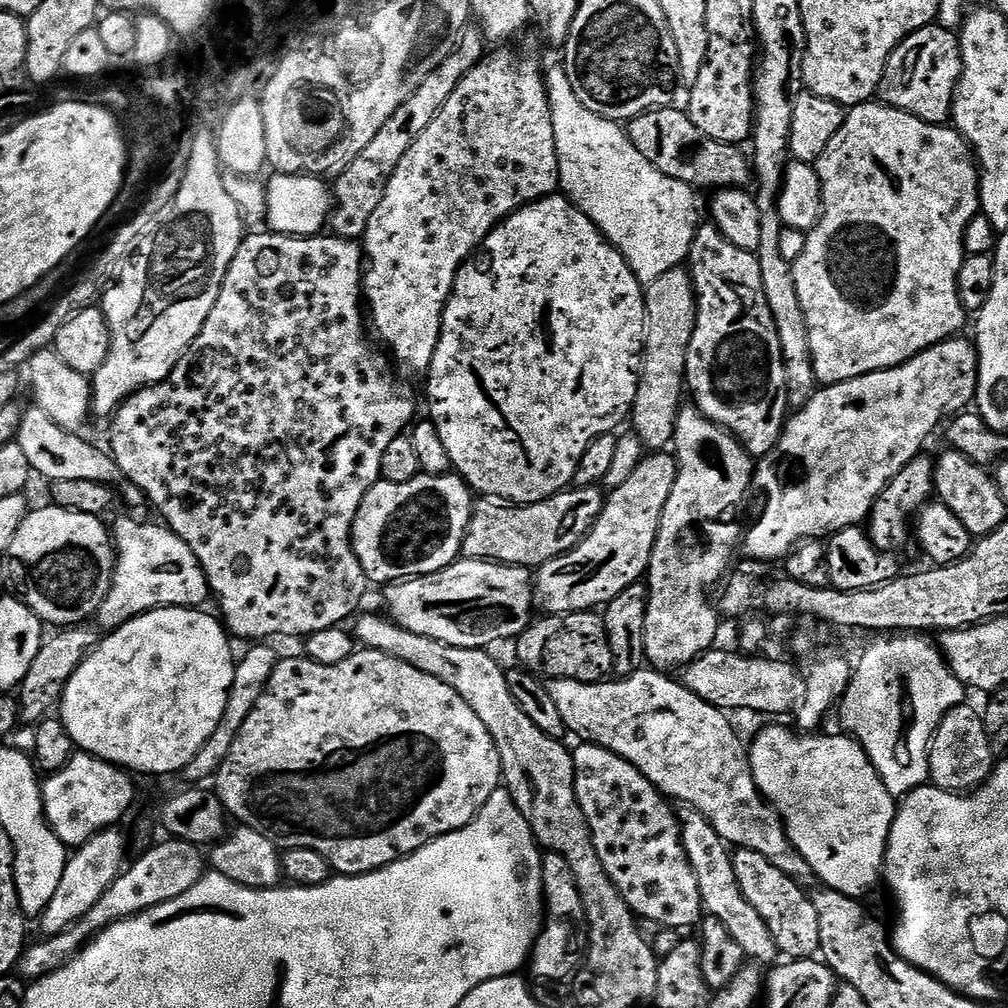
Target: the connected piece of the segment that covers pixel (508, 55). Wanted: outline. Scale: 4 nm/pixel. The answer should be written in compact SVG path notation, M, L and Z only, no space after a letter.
M496 52L485 55L480 63L458 82L458 90L450 94L446 106L438 110L434 122L418 134L414 146L406 150L402 162L398 162L398 170L390 178L390 186L386 186L386 194L382 198L378 210L370 218L370 226L366 226L362 237L362 247L367 263L370 267L364 273L364 294L366 312L370 317L370 328L375 339L390 353L391 359L397 365L409 368L412 372L427 373L430 362L434 358L434 350L438 346L438 338L442 330L442 318L444 317L444 305L452 296L452 290L456 287L456 271L464 265L468 257L483 244L484 239L505 220L511 212L517 212L519 208L525 208L535 200L541 200L544 196L551 196L560 188L560 167L558 166L558 154L554 142L554 126L552 125L552 111L548 105L548 86L545 73L540 72L540 64L531 60L528 56L515 56L512 52Z

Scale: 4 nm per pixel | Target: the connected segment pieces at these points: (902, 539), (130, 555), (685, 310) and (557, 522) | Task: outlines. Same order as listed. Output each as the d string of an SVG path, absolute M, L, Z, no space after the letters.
M921 454L906 466L902 466L902 470L898 470L898 474L886 486L886 490L878 494L866 521L866 531L879 552L896 554L899 553L899 548L913 543L914 521L924 509L924 505L933 499L935 482L936 469L933 457Z
M120 516L110 531L116 545L116 569L110 594L102 602L98 621L104 630L115 630L128 620L155 608L195 608L210 600L208 579L194 558L194 550L163 523L143 524L132 516Z
M687 267L666 270L646 288L648 329L644 335L644 365L630 413L630 428L648 450L664 450L675 441L676 423L686 400L686 358L696 329L696 288Z
M575 486L537 504L505 506L492 498L477 499L466 530L463 555L474 560L495 560L498 564L535 570L587 538L588 531L602 514L605 499L603 491Z

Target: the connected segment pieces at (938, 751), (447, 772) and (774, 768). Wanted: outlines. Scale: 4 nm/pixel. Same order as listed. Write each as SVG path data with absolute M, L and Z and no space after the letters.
M962 703L950 710L936 727L932 745L928 748L928 775L931 783L947 792L967 794L988 781L994 767L990 738L986 738L984 717L979 711Z
M366 647L353 652L350 658L346 658L346 662L338 662L338 666L322 666L300 656L293 660L281 659L277 663L262 698L258 698L254 710L250 710L250 718L246 718L242 730L238 730L238 738L234 738L230 754L226 754L222 766L215 774L215 794L222 802L225 813L237 825L270 838L284 850L318 850L318 854L322 854L322 858L326 858L326 862L332 867L333 873L341 876L365 876L367 872L377 872L395 860L403 860L440 836L462 830L478 815L482 806L486 806L494 790L502 787L504 771L498 746L494 738L490 738L490 730L486 730L482 718L478 718L478 714L470 710L466 698L462 698L458 690L450 690L446 682L434 678L434 674L426 674L410 666L410 662L402 662L390 654L382 654Z
M791 727L789 728L790 729L764 728L753 738L752 744L750 740L748 764L752 768L758 790L763 794L764 799L776 809L776 813L784 819L784 828L788 832L788 840L796 847L798 854L802 854L802 858L806 858L813 877L815 877L817 881L820 879L819 883L823 885L823 887L832 888L836 892L841 892L853 898L864 898L864 895L866 895L879 880L881 883L882 873L885 871L884 855L888 852L890 830L894 826L894 818L896 817L898 807L897 797L892 796L890 790L886 790L886 786L882 782L878 770L872 765L870 758L866 754L866 750L851 735L820 736L821 734L801 734L799 731L793 730Z

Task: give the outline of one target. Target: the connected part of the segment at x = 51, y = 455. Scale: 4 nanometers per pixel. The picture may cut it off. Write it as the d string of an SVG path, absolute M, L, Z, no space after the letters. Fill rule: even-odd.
M32 406L23 413L23 420L18 431L18 442L22 450L26 453L26 458L30 458L30 466L37 477L45 476L48 482L61 480L62 478L80 478L86 482L96 482L116 486L120 483L118 496L125 500L132 508L145 507L146 497L138 486L134 486L130 481L122 479L120 468L116 461L112 459L107 451L95 448L88 440L83 440L83 435L67 432L50 414L46 414L38 406Z

